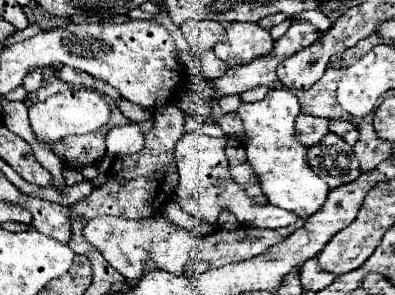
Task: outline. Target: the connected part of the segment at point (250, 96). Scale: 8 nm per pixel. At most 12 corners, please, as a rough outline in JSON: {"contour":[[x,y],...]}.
{"contour":[[253,88],[243,92],[241,102],[259,102],[269,88]]}

